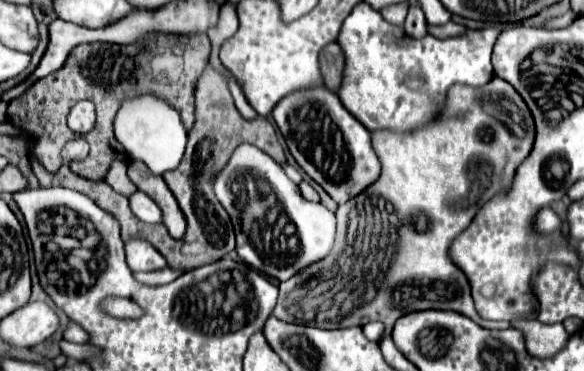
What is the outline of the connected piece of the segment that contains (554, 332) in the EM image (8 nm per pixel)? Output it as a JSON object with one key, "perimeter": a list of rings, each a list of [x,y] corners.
{"perimeter":[[[540,320],[532,322],[512,322],[514,328],[524,330],[524,338],[528,338],[530,354],[554,354],[564,346],[564,338],[568,338],[562,324],[542,324]]]}

